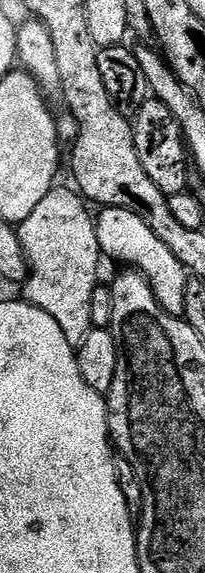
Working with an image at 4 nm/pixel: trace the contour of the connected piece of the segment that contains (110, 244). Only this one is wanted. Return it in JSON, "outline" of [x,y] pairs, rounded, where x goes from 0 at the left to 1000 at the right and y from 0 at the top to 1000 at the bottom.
{"outline":[[[502,363],[459,379],[473,421],[488,422],[498,445],[532,455],[566,454],[624,469],[688,476],[702,487],[727,492],[746,506],[756,524],[834,551],[888,553],[912,543],[902,534],[902,513],[912,511],[912,490],[922,476],[883,457],[863,457],[863,449],[668,380],[668,373],[629,373],[629,366],[571,366],[566,363]]]}

